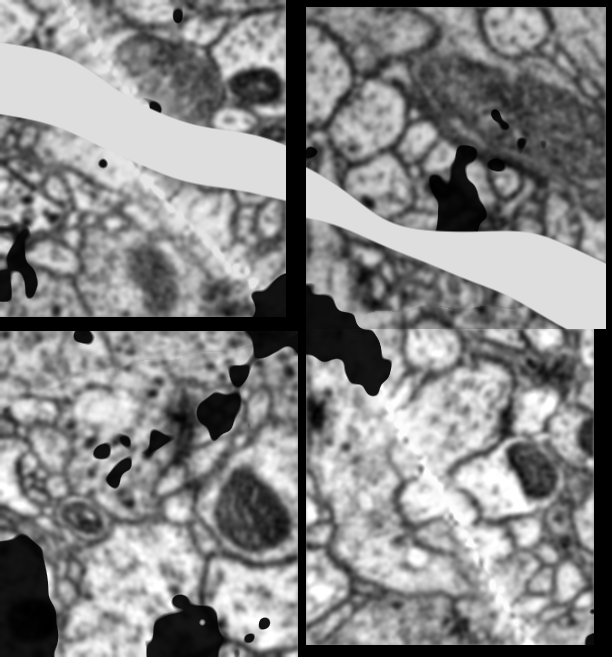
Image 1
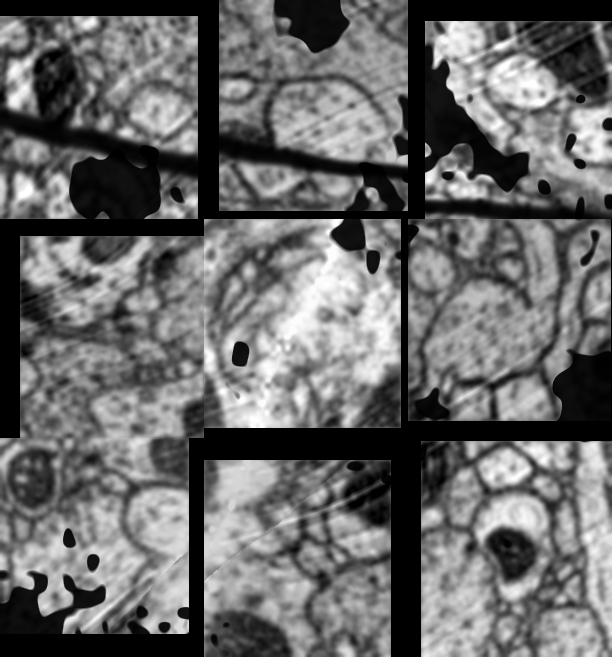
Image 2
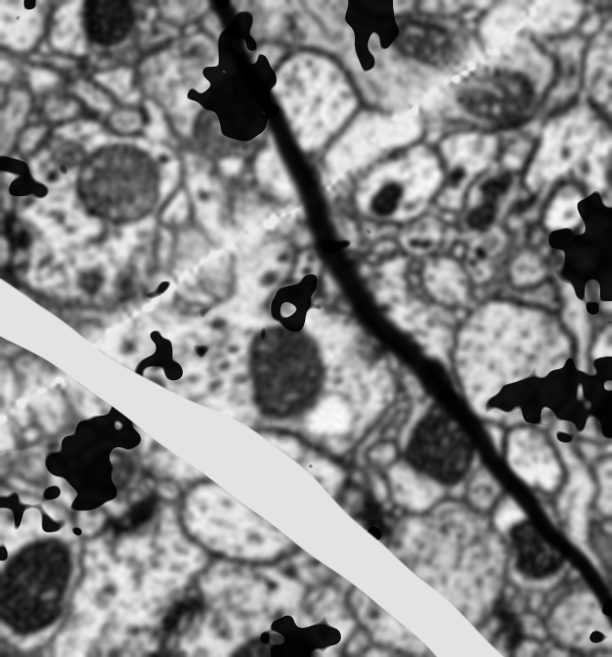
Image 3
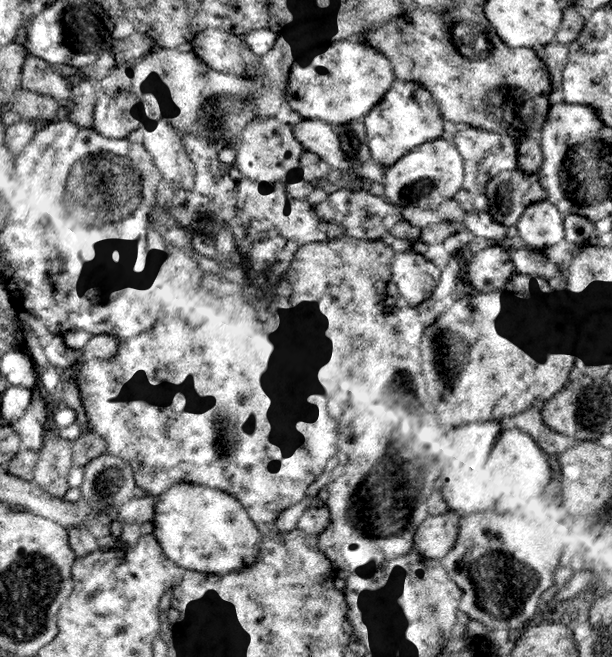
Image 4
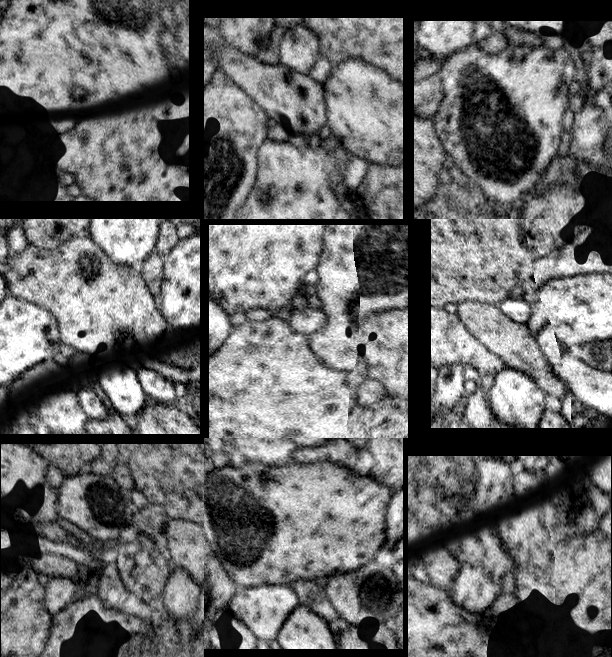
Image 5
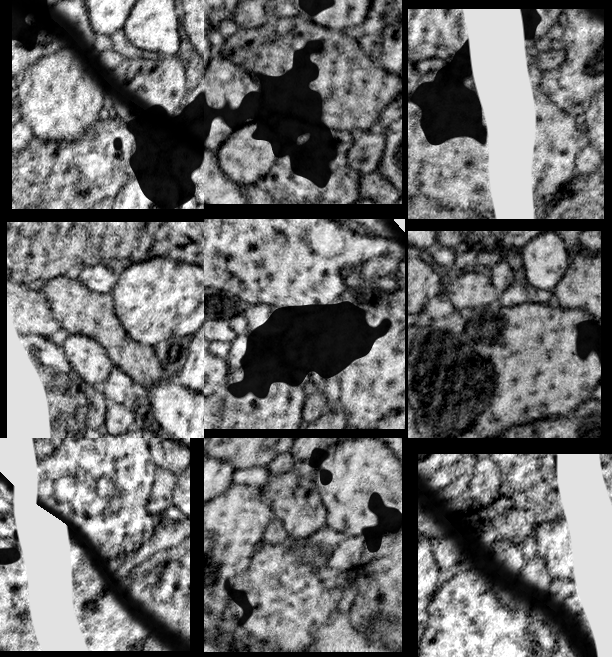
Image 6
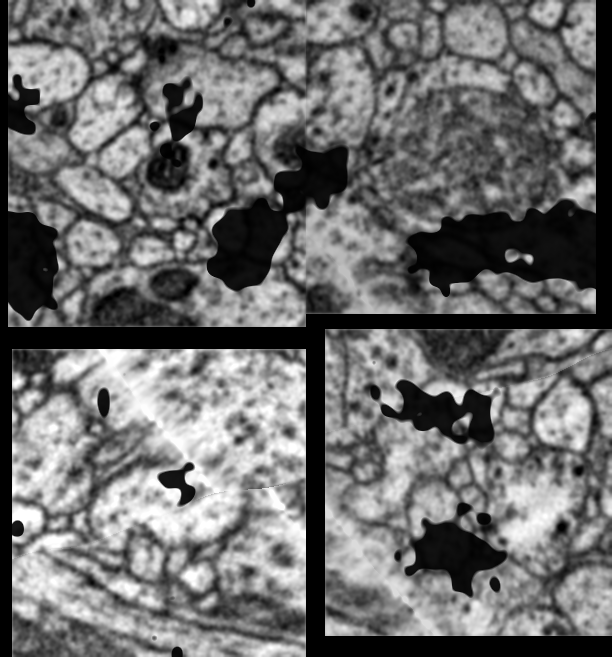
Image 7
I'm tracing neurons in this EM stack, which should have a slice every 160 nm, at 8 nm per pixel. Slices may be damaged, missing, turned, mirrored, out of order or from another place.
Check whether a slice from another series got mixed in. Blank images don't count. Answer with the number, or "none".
none

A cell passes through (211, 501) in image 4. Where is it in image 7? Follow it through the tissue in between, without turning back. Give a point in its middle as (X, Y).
(144, 513)

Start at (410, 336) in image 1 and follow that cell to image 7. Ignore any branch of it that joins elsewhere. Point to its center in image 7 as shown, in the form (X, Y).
(90, 243)

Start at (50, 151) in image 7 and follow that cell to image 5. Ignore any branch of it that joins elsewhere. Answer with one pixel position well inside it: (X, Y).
(515, 343)

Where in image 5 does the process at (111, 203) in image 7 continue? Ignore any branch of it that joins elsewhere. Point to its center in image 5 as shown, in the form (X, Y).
(603, 390)

